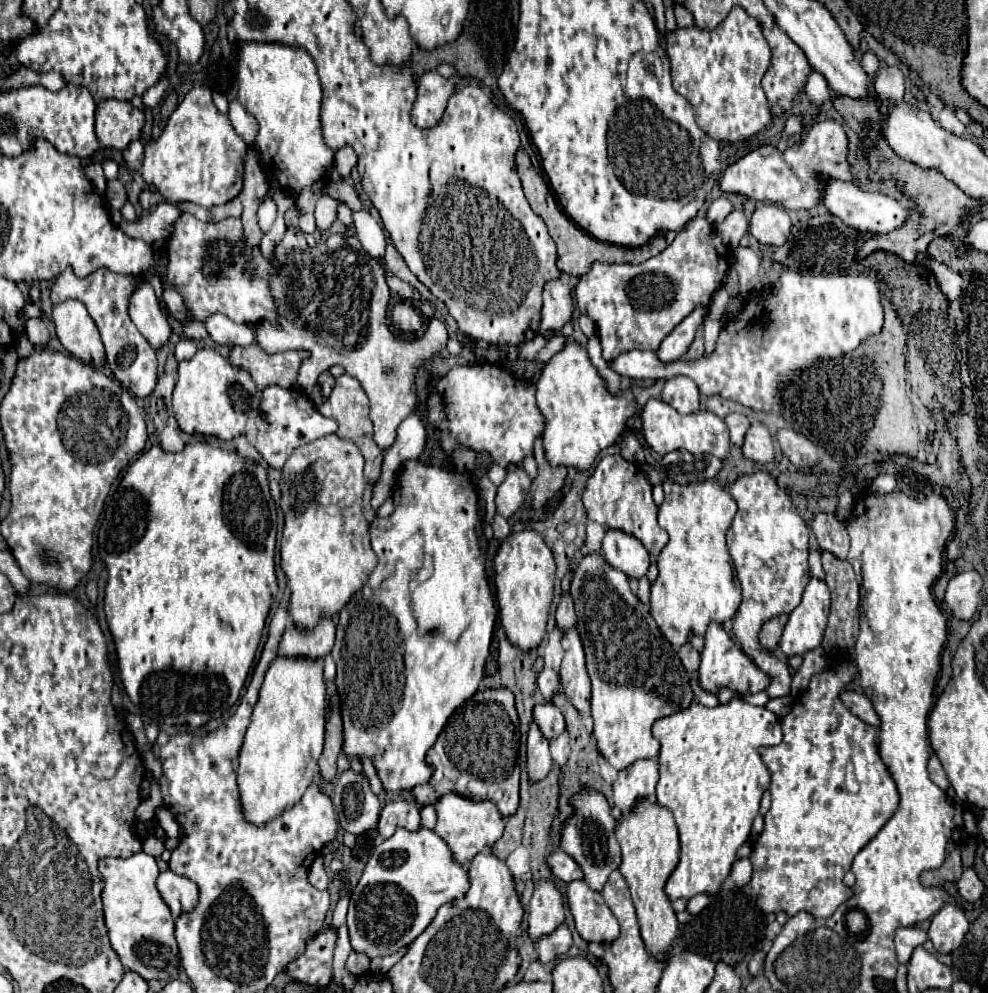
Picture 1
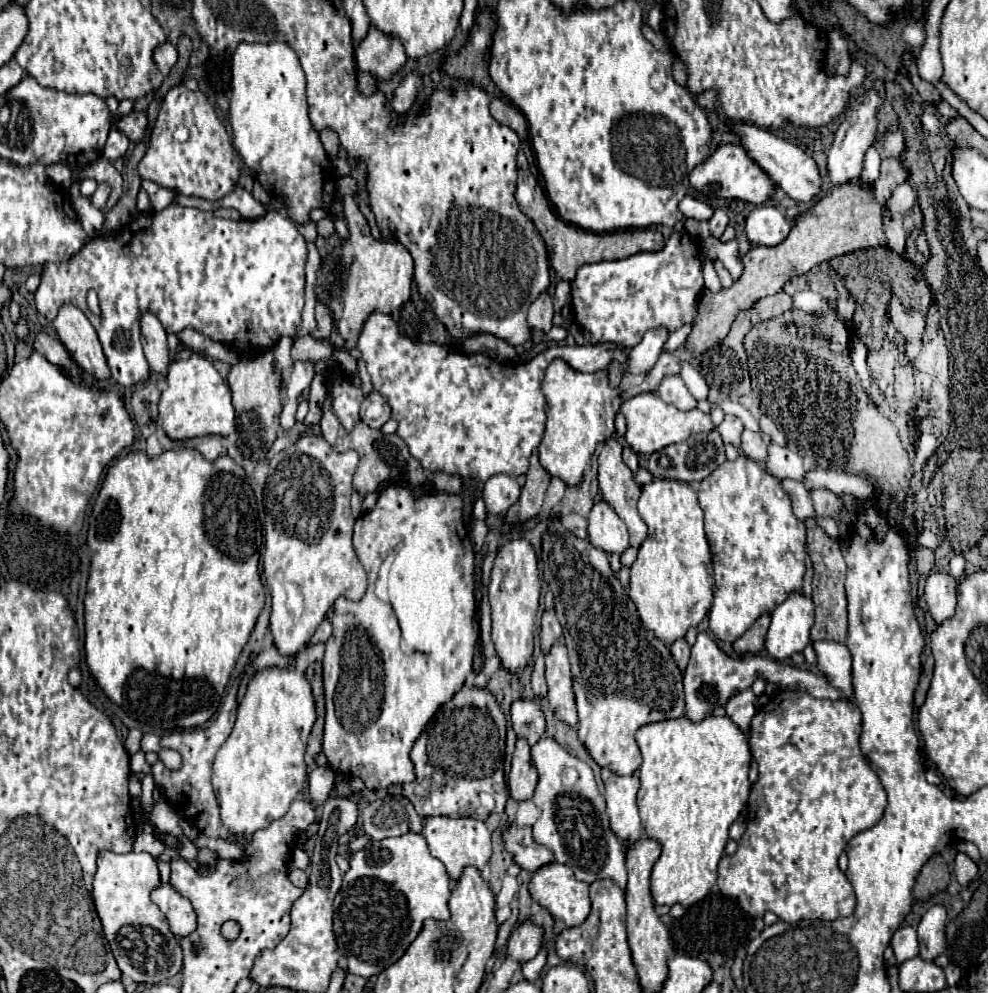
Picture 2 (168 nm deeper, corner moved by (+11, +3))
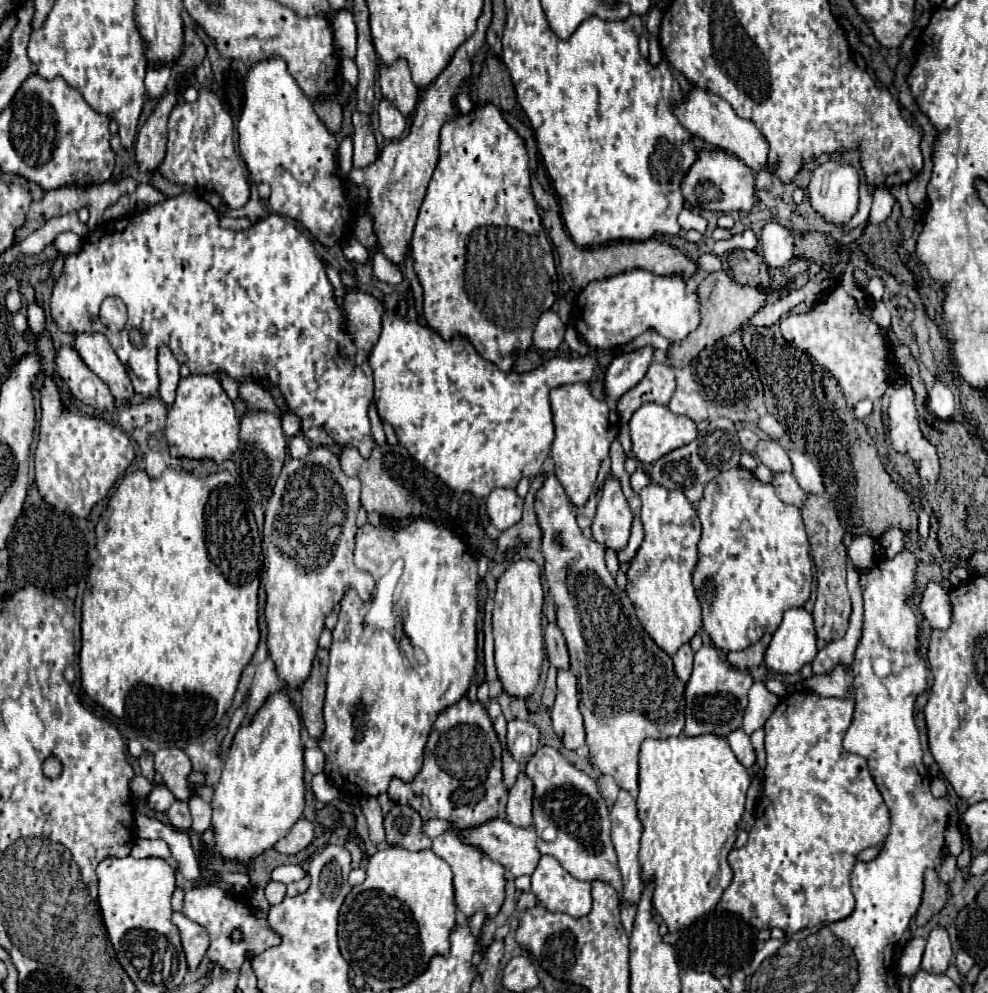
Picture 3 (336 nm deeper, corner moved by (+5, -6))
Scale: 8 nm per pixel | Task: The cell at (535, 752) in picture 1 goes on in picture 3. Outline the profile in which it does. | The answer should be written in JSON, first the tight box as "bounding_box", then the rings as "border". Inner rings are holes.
{"bounding_box":[507,772,533,828],"border":[[[521,772],[515,786],[509,790],[507,822],[515,824],[515,826],[521,826],[521,828],[529,828],[533,824],[531,800],[533,800],[533,784]]]}

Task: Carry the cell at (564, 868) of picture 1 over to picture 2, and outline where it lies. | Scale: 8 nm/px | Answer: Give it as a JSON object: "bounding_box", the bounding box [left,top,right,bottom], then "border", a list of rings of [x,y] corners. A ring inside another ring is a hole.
{"bounding_box":[503,825,555,871],"border":[[[511,825],[503,831],[503,841],[505,841],[505,849],[513,855],[513,861],[521,869],[537,871],[555,859],[555,855],[547,847],[533,841],[531,827]]]}

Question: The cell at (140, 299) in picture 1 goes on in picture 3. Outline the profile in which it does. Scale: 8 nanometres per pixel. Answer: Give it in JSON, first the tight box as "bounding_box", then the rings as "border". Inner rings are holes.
{"bounding_box":[159,346,179,408],"border":[[[167,346],[159,348],[159,396],[167,408],[175,402],[175,390],[179,384],[179,362]]]}

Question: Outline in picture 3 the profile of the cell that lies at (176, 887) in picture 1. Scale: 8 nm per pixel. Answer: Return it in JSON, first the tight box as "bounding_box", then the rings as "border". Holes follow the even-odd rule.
{"bounding_box":[171,912,209,972],"border":[[[173,912],[171,916],[173,924],[181,930],[181,940],[183,940],[183,950],[187,954],[187,964],[189,964],[189,970],[195,972],[207,952],[207,946],[209,946],[209,936],[207,936],[207,930],[199,924],[195,924],[193,920],[189,920],[187,916],[179,914],[179,912]]]}

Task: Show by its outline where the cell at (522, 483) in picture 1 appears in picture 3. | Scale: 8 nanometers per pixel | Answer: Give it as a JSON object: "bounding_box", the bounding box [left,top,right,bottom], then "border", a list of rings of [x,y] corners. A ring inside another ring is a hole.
{"bounding_box":[487,488,523,530],"border":[[[497,488],[487,498],[487,514],[497,530],[507,530],[521,520],[523,500],[511,488]]]}

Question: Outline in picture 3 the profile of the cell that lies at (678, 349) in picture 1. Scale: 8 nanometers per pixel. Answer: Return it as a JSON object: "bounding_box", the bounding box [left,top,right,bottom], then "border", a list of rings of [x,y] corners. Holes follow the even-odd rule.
{"bounding_box":[605,346,653,400],"border":[[[645,346],[633,352],[619,354],[611,360],[605,370],[605,394],[611,400],[619,400],[627,390],[631,390],[645,376],[651,364],[653,348]]]}

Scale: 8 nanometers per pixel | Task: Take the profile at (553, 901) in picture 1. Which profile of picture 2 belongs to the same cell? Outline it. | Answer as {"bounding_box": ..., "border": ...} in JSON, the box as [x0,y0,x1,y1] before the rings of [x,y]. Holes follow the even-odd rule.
{"bounding_box":[507,921,543,963],"border":[[[523,921],[509,937],[507,953],[519,963],[529,961],[541,949],[541,941],[543,941],[543,927],[533,921]]]}

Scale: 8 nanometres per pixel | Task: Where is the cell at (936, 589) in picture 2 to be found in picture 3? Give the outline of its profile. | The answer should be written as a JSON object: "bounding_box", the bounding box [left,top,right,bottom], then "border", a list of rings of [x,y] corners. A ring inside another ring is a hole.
{"bounding_box":[919,582,951,630],"border":[[[929,582],[921,594],[919,612],[925,616],[931,628],[947,630],[951,624],[951,606],[947,600],[947,590],[937,582]]]}

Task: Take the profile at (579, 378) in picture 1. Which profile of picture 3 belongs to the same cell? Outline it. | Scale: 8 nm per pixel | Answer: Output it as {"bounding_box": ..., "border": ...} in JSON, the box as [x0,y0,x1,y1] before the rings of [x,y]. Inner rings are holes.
{"bounding_box":[551,384,617,506],"border":[[[569,384],[551,390],[551,410],[555,424],[555,440],[551,456],[555,462],[555,476],[565,488],[573,506],[583,506],[593,494],[593,484],[601,460],[609,454],[611,442],[617,438],[617,418],[607,402],[591,396],[589,384]]]}

